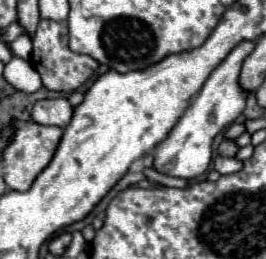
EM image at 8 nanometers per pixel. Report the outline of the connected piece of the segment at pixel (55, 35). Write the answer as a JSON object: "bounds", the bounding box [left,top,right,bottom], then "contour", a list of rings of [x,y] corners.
{"bounds":[30,20,98,92],"contour":[[[40,20],[32,44],[34,44],[34,50],[32,50],[30,62],[38,70],[38,74],[42,76],[42,84],[48,90],[74,92],[98,70],[98,62],[94,58],[84,56],[84,54],[76,54],[68,48],[68,28],[60,22]]]}

